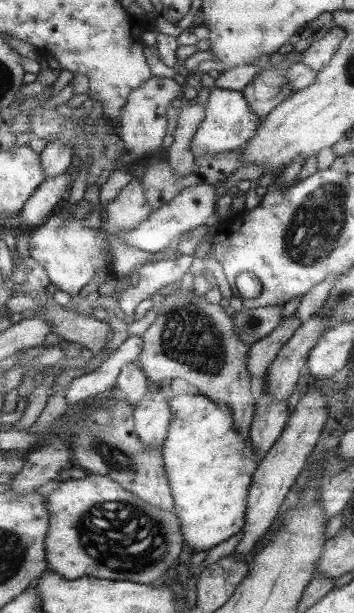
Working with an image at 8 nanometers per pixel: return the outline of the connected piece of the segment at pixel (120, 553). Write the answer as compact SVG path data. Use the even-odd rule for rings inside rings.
M87 474L81 479L69 479L60 484L46 496L46 507L50 513L49 533L46 534L46 559L48 570L64 576L68 580L85 576L114 581L134 581L152 585L172 563L178 561L182 551L182 525L174 511L160 511L144 501L136 499L134 493L122 489L110 477ZM96 543L102 543L102 553L96 553Z

